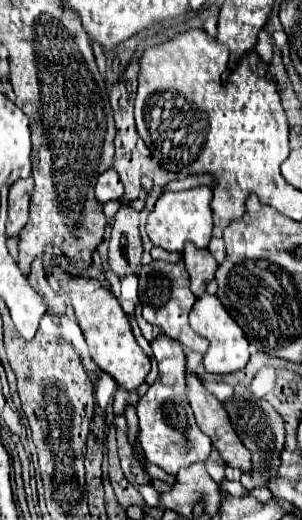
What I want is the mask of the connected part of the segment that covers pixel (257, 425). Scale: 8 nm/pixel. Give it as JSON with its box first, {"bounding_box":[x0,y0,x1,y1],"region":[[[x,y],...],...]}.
{"bounding_box":[225,391,285,491],"region":[[[249,391],[237,393],[231,399],[225,401],[225,409],[229,413],[231,425],[235,433],[239,435],[241,443],[251,451],[253,459],[253,471],[241,475],[241,485],[251,491],[255,487],[263,487],[269,483],[271,477],[277,475],[277,465],[279,465],[279,453],[285,443],[285,425],[283,419],[277,417],[277,411],[263,399],[263,397],[253,397]]]}

